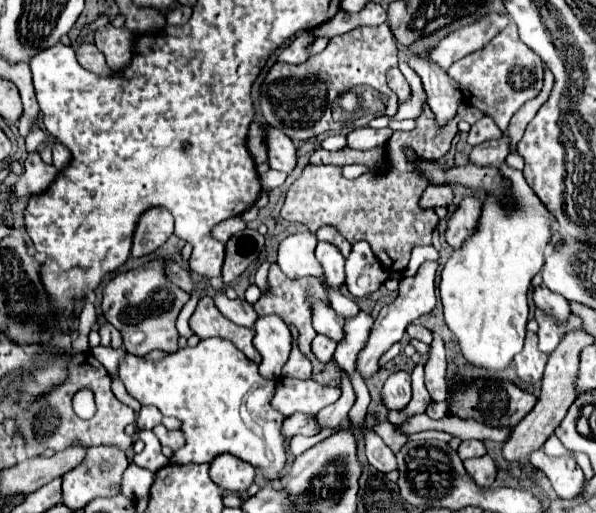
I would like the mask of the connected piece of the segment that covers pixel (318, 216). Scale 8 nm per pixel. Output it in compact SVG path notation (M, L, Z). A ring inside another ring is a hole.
M462 104L458 110L458 118L454 118L454 122L450 122L450 126L446 126L446 130L438 130L438 126L434 126L434 116L430 114L430 108L424 108L424 112L416 118L416 128L412 132L394 132L392 138L388 140L388 148L390 148L390 168L386 172L378 172L376 176L372 174L362 174L354 180L348 180L342 176L342 170L338 166L310 166L306 164L302 168L302 174L294 180L294 184L290 186L290 190L286 192L286 200L282 206L282 218L288 222L300 222L304 226L308 226L308 230L312 234L318 232L318 228L330 224L332 228L336 228L348 242L356 242L356 240L368 240L376 258L382 262L382 266L386 270L392 272L402 272L408 266L410 260L410 252L414 246L418 244L430 244L432 242L432 230L438 224L438 216L434 210L422 210L418 206L418 200L424 192L424 188L428 186L426 178L422 178L416 170L414 164L402 154L404 146L410 146L418 152L418 156L426 158L426 160L442 160L442 156L450 150L452 138L456 136L456 124L462 118L468 118L468 122L474 125L476 120L480 120L484 114L480 110L474 110L472 106Z

